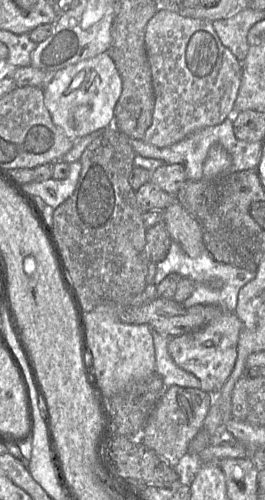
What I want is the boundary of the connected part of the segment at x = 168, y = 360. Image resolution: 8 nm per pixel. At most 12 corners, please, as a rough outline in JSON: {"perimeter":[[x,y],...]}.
{"perimeter":[[152,331],[155,372],[166,388],[201,389],[168,352],[169,337]]}

